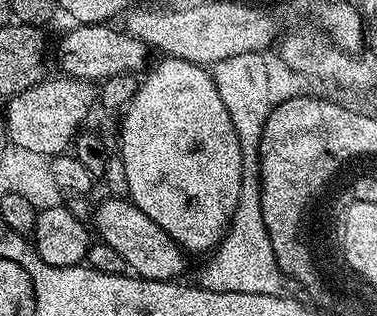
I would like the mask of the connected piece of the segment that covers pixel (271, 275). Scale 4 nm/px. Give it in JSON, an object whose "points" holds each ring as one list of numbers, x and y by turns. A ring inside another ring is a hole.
{"points":[[245,52,243,55,216,61,211,69,218,94,229,111,238,142,241,143,243,170,241,195,231,226,227,229,223,242,206,258,207,265,201,266,193,277,194,284,205,291,285,297,290,290,287,288,292,288,293,285,291,278,277,263,277,255,273,255,273,243,269,243,269,231,265,231,265,214,261,209,260,143,273,104,271,79,264,59,260,53]]}

